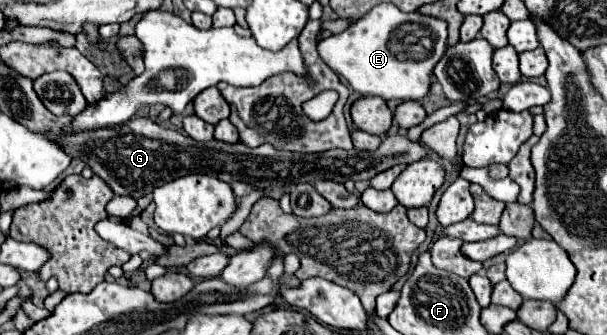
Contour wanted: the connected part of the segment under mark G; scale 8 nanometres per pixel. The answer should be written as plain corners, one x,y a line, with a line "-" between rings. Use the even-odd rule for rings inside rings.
131,118
129,122
119,124
117,128
101,128
101,130
89,130
89,132
79,132
79,134
69,134
67,138
63,138
61,142
65,146
65,150
73,156
73,158
85,158
89,160
87,166
93,168
93,172
97,172
97,176
101,176
115,194
121,196
133,196
133,198
141,198
153,192
153,188
171,182
175,178
187,176
187,174
209,174
215,178
221,178
225,182
245,182
251,184
253,188
259,190
271,190
277,186
289,186
289,184
301,184
301,182
309,182
315,184
319,180
333,180
333,182
347,182
347,180
371,180
375,174
395,166
395,164
411,164
417,162
421,158
427,156
427,150
419,144
419,142
411,142
407,136
385,136
381,146
375,152
359,152
359,150
327,150
327,152
319,152
319,154
297,154
297,152
285,152
285,150
275,150
271,144
263,144
259,148
249,148
243,142
235,142
235,144
227,144
227,142
219,142
219,140
209,140
209,142
197,142
177,130
167,130
159,124
155,124
149,118

